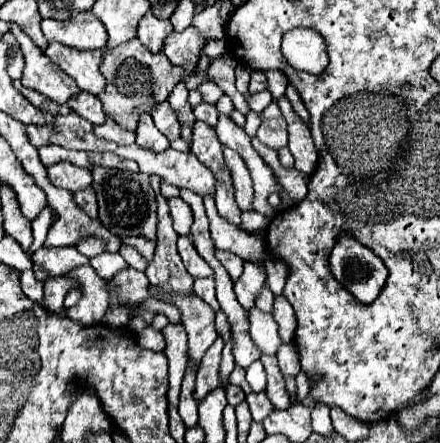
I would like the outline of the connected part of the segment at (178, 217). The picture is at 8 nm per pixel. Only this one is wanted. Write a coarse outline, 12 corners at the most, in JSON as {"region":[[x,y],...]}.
{"region":[[182,198],[168,200],[174,230],[188,234],[192,210]]}

